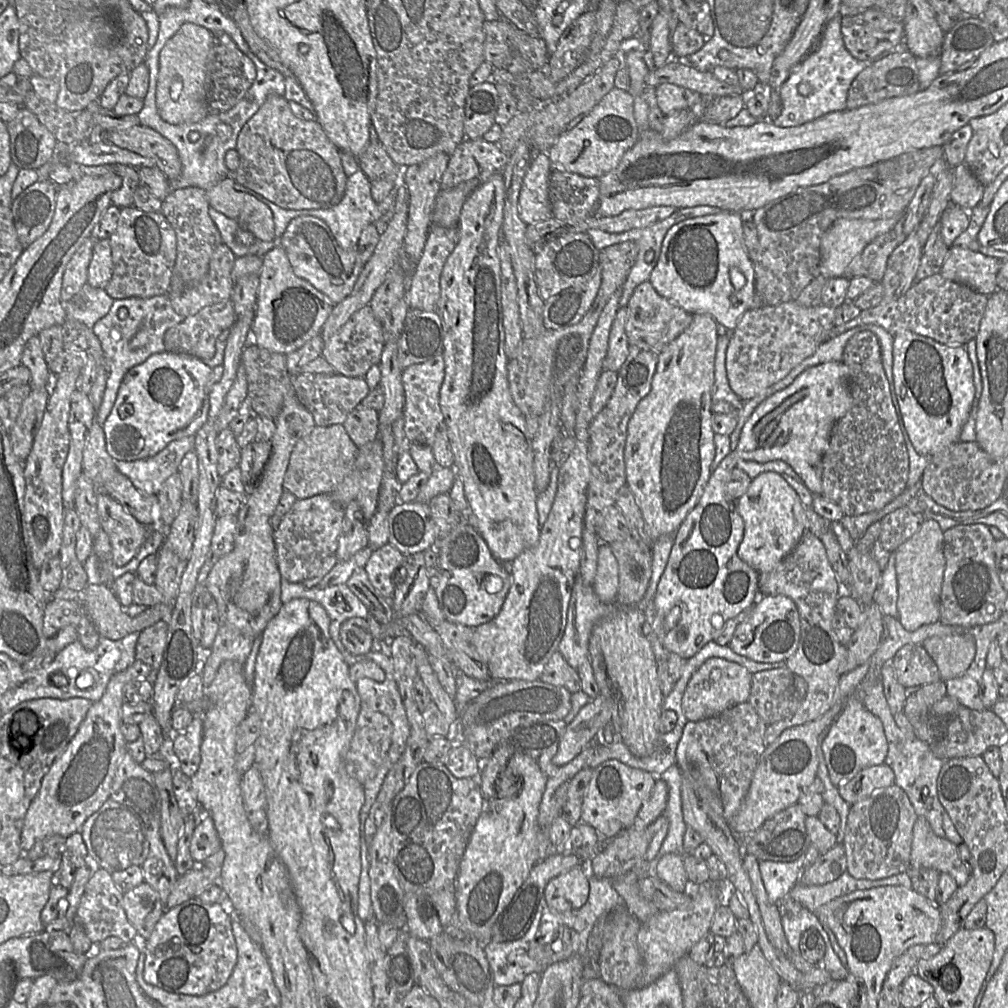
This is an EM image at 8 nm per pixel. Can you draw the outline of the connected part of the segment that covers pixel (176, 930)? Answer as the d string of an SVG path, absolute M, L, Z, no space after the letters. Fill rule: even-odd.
M193 897L166 910L150 937L141 942L144 953L143 980L160 990L186 995L205 995L220 989L231 976L237 962L237 946L232 931L231 911L222 903L206 903Z

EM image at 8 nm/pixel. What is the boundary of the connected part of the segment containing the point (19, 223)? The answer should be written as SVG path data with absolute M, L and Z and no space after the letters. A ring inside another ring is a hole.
M40 180L14 198L10 205L18 239L26 249L45 233L56 207L58 187L49 180Z

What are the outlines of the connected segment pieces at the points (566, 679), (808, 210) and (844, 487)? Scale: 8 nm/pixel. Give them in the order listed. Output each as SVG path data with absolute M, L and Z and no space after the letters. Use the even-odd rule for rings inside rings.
M556 651L549 659L540 678L541 681L565 687L570 693L581 691L582 682L575 668Z
M932 146L903 153L893 159L898 163L894 177L886 181L876 180L876 168L869 166L850 170L828 181L794 191L772 200L758 208L751 215L756 226L759 249L753 260L755 270L755 290L767 306L776 306L796 301L801 291L817 276L820 268L820 243L825 231L838 219L878 220L903 213L913 198L921 180L928 174L931 166L944 157L942 146Z
M870 331L855 334L847 342L841 362L848 369L852 405L833 426L828 449L822 457L821 496L838 504L845 516L858 516L882 509L903 492L909 455L877 337Z

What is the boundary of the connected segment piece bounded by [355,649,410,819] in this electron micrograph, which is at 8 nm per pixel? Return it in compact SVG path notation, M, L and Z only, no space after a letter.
M373 649L369 654L365 656L366 657L359 657L359 662L363 660L372 660L377 665L379 665L380 668L384 671L385 678L382 682L377 682L370 678L361 678L355 682L361 699L362 706L367 706L372 710L383 713L389 718L393 725L392 742L388 750L388 753L382 764L378 768L375 776L369 779L364 784L365 801L363 805L365 805L364 809L366 809L367 819L369 812L376 801L377 795L381 789L381 786L386 775L388 774L390 769L397 763L397 761L400 759L404 752L406 741L410 733L410 725L406 715L406 709L402 697L400 695L397 683L394 679L394 665L390 655L386 654L386 652Z

